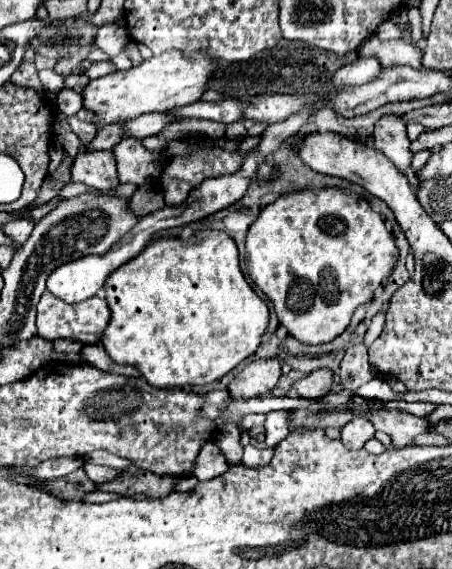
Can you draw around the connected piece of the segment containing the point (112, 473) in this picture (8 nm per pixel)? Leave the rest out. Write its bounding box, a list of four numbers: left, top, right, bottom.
[85,464,121,484]

